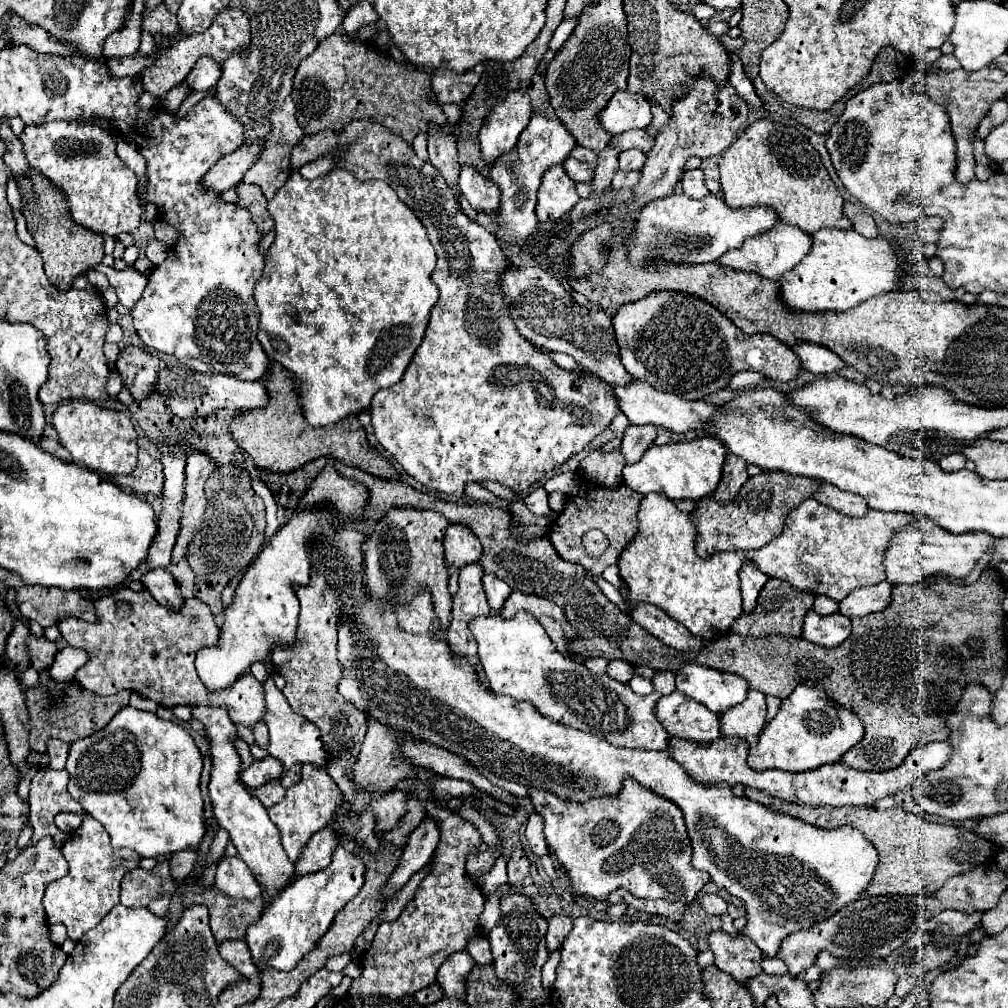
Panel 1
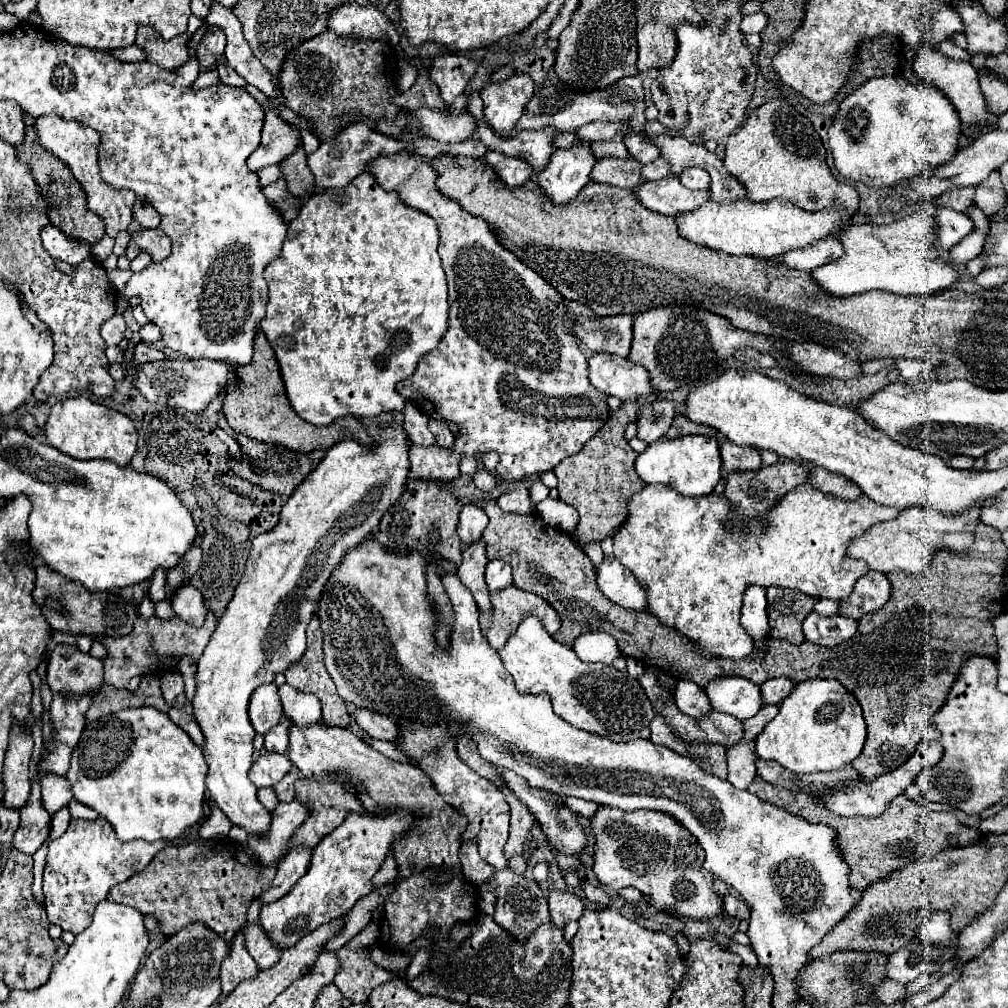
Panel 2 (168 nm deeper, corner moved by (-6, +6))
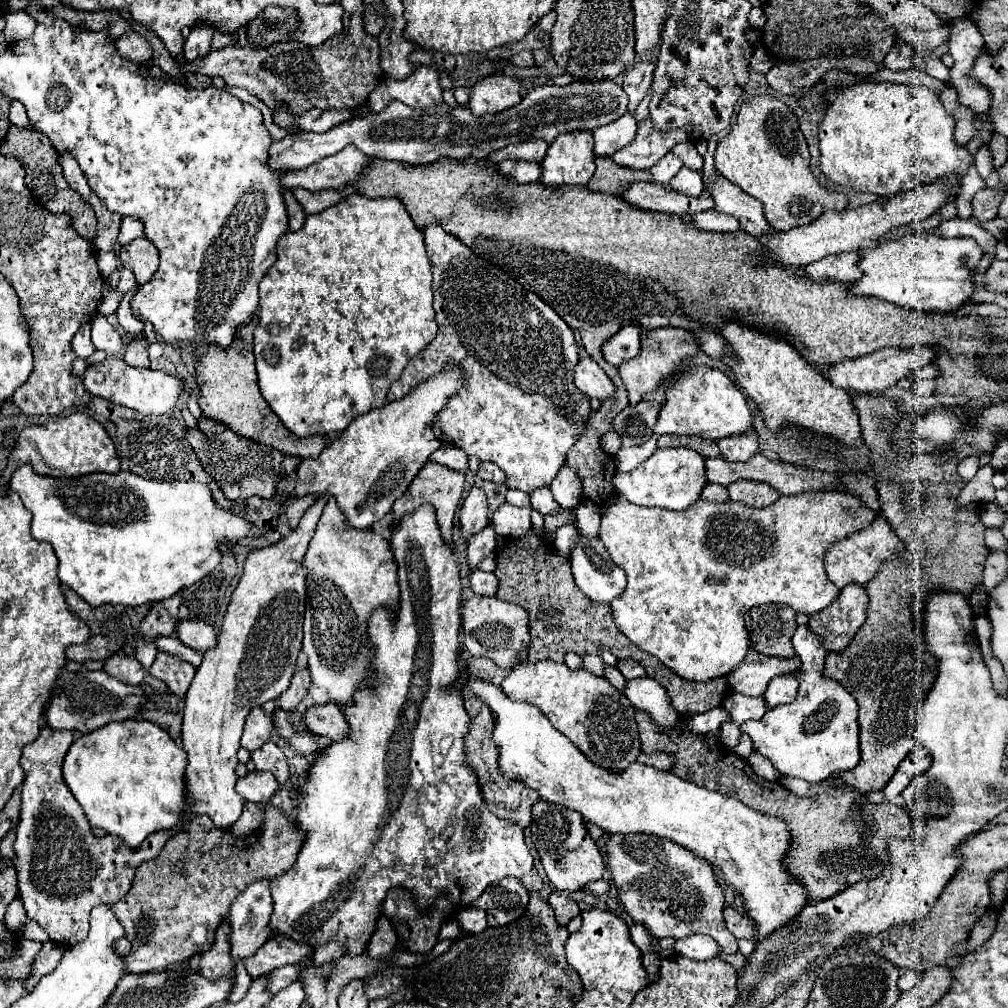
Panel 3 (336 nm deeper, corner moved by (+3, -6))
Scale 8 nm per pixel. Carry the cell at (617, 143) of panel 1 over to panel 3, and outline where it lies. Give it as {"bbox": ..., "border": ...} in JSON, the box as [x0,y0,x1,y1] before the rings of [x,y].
{"bbox":[707,172,773,238],"border":[[[715,172],[715,180],[707,186],[707,192],[715,200],[715,210],[719,214],[735,216],[745,234],[759,238],[773,230],[763,216],[761,202],[745,194],[739,186],[727,182],[727,178],[723,178],[719,172]]]}

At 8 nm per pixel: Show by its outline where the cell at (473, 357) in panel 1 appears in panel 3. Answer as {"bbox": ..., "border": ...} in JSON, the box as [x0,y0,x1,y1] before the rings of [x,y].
{"bbox":[387,226,591,492],"border":[[[425,226],[425,246],[433,272],[433,308],[437,312],[437,338],[403,370],[403,380],[393,382],[387,394],[389,400],[399,400],[421,382],[435,378],[445,368],[459,368],[465,374],[465,386],[435,414],[433,432],[441,442],[451,442],[477,456],[479,460],[495,462],[505,472],[507,488],[533,492],[549,486],[557,476],[569,448],[579,440],[591,414],[589,398],[573,384],[573,370],[579,362],[573,330],[557,316],[557,312],[541,302],[537,294],[523,288],[515,278],[489,262],[475,262],[469,250],[453,234],[445,234],[441,226]]]}

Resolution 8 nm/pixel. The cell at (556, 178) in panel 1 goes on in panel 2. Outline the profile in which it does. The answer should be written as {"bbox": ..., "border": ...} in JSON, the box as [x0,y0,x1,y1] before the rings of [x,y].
{"bbox":[536,138,596,202],"border":[[[578,138],[576,146],[570,150],[556,150],[536,178],[542,190],[554,198],[554,202],[570,202],[570,198],[576,198],[582,186],[590,182],[594,162],[596,158],[590,142]]]}

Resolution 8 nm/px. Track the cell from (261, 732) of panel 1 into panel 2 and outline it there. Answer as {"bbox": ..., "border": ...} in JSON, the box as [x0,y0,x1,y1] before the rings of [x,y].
{"bbox":[264,722,288,754],"border":[[[284,722],[274,726],[264,736],[264,750],[266,752],[278,752],[278,754],[286,754],[288,752],[288,726]]]}

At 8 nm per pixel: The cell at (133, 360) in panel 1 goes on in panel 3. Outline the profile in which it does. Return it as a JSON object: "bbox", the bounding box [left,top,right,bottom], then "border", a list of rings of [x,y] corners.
{"bbox":[123,336,149,368],"border":[[[139,336],[135,340],[131,340],[131,344],[125,348],[125,354],[123,354],[123,360],[129,364],[129,366],[139,366],[139,368],[149,368],[149,356],[147,356],[147,348],[149,348],[149,342]]]}

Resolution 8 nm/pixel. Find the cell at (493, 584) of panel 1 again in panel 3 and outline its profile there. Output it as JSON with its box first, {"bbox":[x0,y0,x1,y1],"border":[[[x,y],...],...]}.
{"bbox":[471,570,497,596],"border":[[[473,570],[471,574],[471,590],[475,594],[481,594],[481,596],[493,596],[497,592],[497,578],[493,572],[483,572],[483,570]]]}

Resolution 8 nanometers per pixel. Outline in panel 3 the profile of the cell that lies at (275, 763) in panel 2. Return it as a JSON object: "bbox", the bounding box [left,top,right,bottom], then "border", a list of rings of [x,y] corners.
{"bbox":[237,772,279,802],"border":[[[247,772],[237,780],[237,794],[247,802],[269,802],[279,790],[279,782],[269,772]]]}

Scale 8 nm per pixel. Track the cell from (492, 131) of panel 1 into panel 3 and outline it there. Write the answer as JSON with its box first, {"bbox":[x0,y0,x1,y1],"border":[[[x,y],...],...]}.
{"bbox":[469,74,521,116],"border":[[[493,74],[481,78],[469,96],[469,108],[475,116],[503,112],[521,102],[519,82],[505,74]]]}

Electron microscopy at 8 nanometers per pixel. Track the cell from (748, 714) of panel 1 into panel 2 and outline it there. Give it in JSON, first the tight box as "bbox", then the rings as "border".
{"bbox":[760,676,796,704],"border":[[[784,676],[764,682],[760,686],[764,704],[780,704],[794,690],[794,686],[796,686],[796,682],[792,682],[790,678],[784,678]]]}

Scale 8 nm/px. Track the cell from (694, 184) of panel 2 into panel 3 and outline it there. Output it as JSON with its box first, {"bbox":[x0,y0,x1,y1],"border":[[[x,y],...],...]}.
{"bbox":[671,168,703,196],"border":[[[681,168],[679,174],[671,180],[671,188],[679,194],[685,194],[685,196],[701,196],[703,194],[703,182],[701,182],[701,174],[697,174],[695,170],[689,170],[689,168]]]}

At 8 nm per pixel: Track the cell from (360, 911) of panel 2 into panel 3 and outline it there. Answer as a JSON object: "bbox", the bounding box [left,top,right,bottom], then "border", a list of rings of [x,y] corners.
{"bbox":[269,966,297,992],"border":[[[283,966],[283,968],[277,968],[271,972],[271,978],[269,978],[269,988],[273,992],[279,992],[281,988],[289,986],[291,982],[297,980],[297,966]]]}

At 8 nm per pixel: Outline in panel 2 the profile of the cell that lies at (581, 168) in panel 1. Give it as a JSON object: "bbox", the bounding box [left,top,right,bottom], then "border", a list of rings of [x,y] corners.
{"bbox":[592,158,646,190],"border":[[[604,158],[596,160],[592,170],[594,182],[604,182],[610,186],[618,186],[624,190],[634,190],[642,184],[646,184],[646,178],[640,174],[642,164],[632,158]]]}

